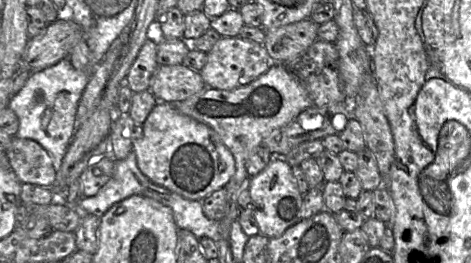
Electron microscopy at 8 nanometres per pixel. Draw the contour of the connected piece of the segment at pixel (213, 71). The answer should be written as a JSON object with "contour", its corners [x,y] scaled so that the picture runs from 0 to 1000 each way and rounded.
{"contour":[[[510,137],[469,141],[437,209],[437,243],[423,278],[439,331],[467,342],[493,342],[520,327],[546,300],[577,247],[561,167],[522,152]]]}

